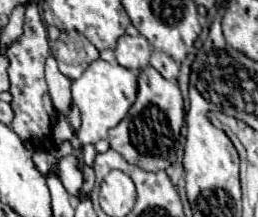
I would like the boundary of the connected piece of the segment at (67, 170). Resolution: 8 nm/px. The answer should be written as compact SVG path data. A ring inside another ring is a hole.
M74 155L62 157L62 159L58 161L58 169L60 169L58 177L60 177L62 185L66 187L66 191L68 191L72 197L76 197L76 195L80 193L80 187L82 187L82 171L80 171L80 167L78 167L78 163L76 163L76 157L74 157Z

